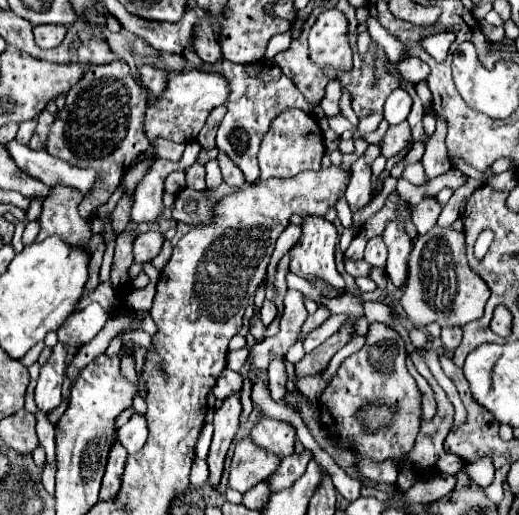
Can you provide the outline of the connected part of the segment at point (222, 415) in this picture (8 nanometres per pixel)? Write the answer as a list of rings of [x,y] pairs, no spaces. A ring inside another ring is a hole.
[[[240,391],[228,395],[220,409],[214,413],[214,437],[208,453],[208,467],[210,467],[210,483],[218,487],[220,475],[224,469],[224,459],[228,453],[228,447],[238,431],[238,419],[242,413],[242,403],[240,403]]]

